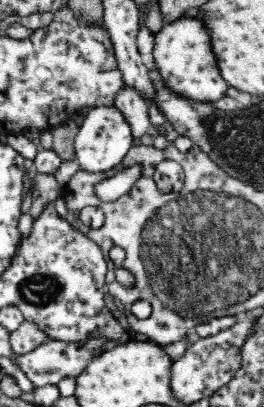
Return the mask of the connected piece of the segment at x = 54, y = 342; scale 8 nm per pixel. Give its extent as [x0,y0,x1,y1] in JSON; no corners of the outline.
[16,329,111,386]

